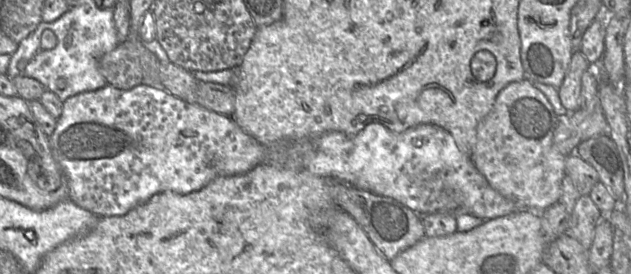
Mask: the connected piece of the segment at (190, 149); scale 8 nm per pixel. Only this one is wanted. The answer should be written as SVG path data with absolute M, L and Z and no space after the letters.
M107 84L106 86L93 91L86 91L76 94L64 101L62 113L57 119L55 131L49 136L49 143L53 157L66 176L68 185L68 199L74 202L77 206L87 209L99 217L125 215L133 208L148 201L154 195L162 192L172 191L178 194L188 194L198 191L218 177L244 174L260 164L275 164L280 166L301 168L316 176L334 179L360 190L390 197L408 207L419 216L424 216L435 212L449 212L451 214L470 214L483 220L490 220L521 210L521 208L519 208L513 200L502 196L489 185L486 178L476 169L469 156L460 154L461 151L459 146L450 133L441 127L430 124L421 124L411 127L401 133L394 133L381 124L371 123L365 126L360 132L352 136L346 135L342 132L331 131L309 140L298 142L281 142L274 145L265 145L240 129L231 117L209 111L197 104L185 102L177 97L174 97L168 93L167 90L164 90L161 87L152 87L145 84L139 84L132 89L123 90Z

